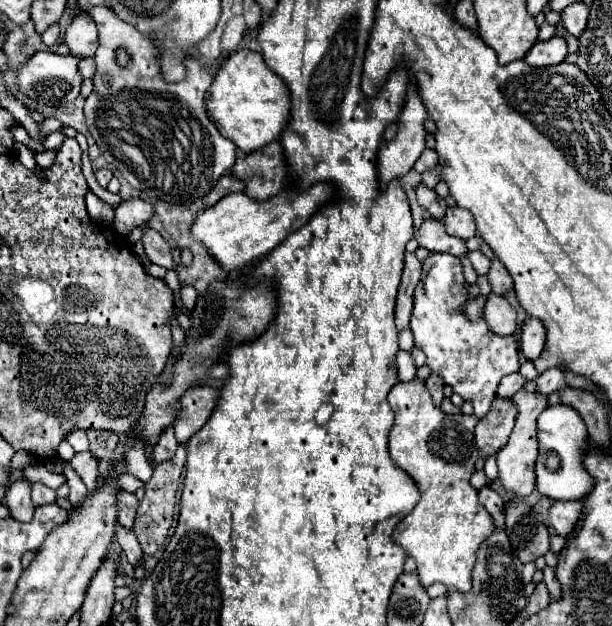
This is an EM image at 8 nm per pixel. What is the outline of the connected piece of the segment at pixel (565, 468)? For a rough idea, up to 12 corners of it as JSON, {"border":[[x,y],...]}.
{"border":[[560,403],[538,417],[536,489],[584,499],[586,425]]}

